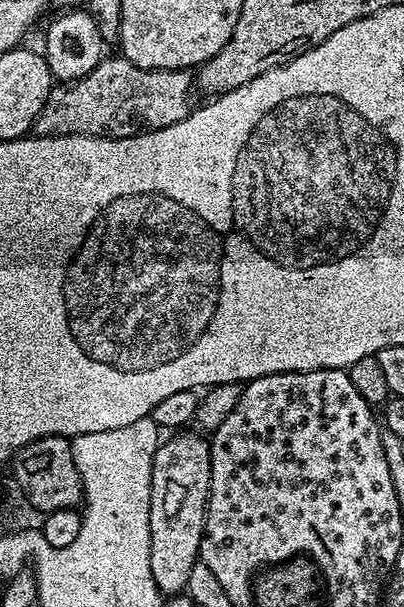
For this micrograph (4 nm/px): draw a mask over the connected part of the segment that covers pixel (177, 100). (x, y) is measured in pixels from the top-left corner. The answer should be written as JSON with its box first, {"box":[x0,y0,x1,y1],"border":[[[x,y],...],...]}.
{"box":[32,55,195,137],"border":[[[107,55],[99,63],[99,67],[95,67],[95,71],[91,71],[87,75],[83,75],[83,79],[75,79],[74,81],[63,81],[54,84],[53,89],[47,95],[47,103],[43,103],[43,111],[41,116],[37,118],[33,124],[32,132],[43,137],[54,137],[55,135],[87,135],[88,137],[134,137],[136,133],[150,133],[156,129],[163,127],[171,127],[175,123],[179,123],[183,118],[191,112],[191,104],[189,100],[195,94],[195,77],[188,69],[144,69],[135,63],[131,63],[124,55]]]}

